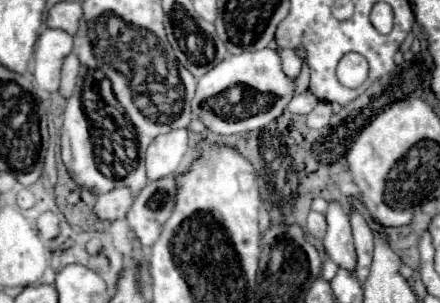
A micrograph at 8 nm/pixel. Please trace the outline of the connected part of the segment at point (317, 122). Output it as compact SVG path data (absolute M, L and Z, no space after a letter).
M320 101L320 103L312 109L312 113L306 117L306 125L308 125L310 129L322 129L322 127L326 127L326 125L330 123L330 117L332 117L332 107L330 107L330 103Z

